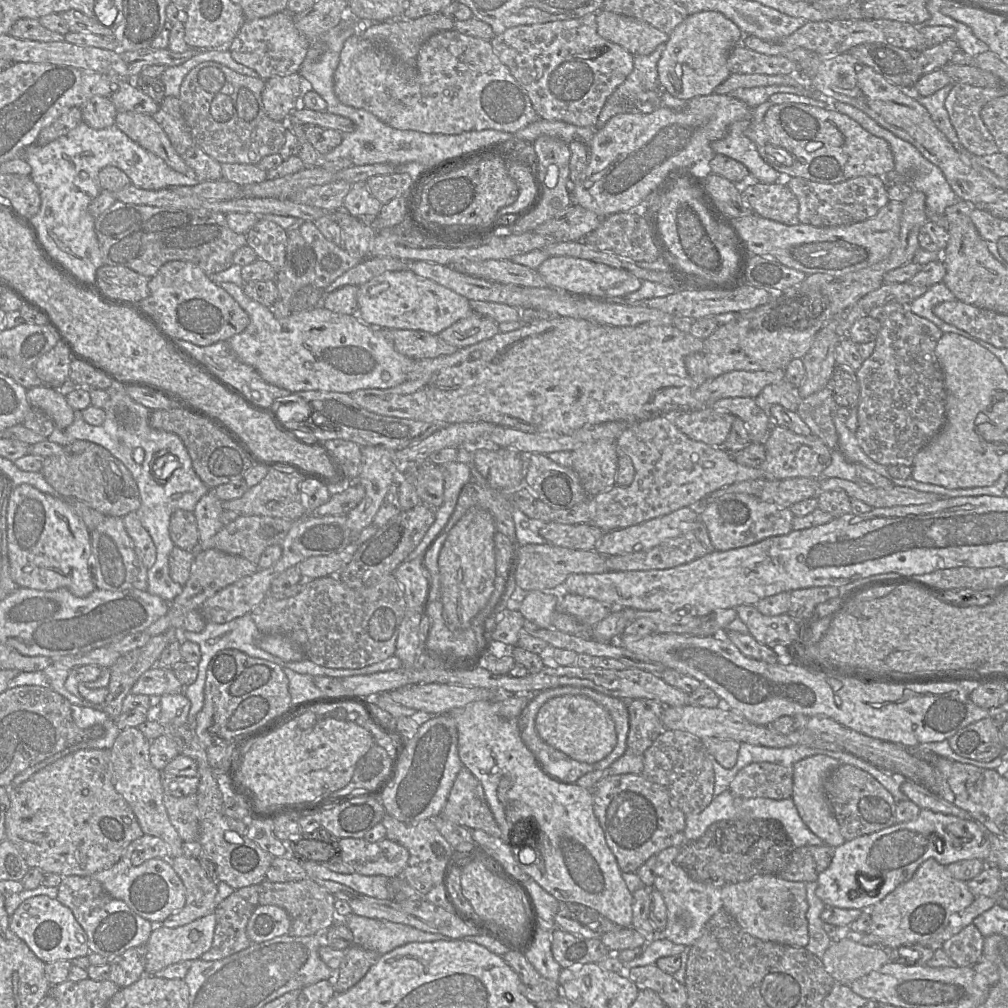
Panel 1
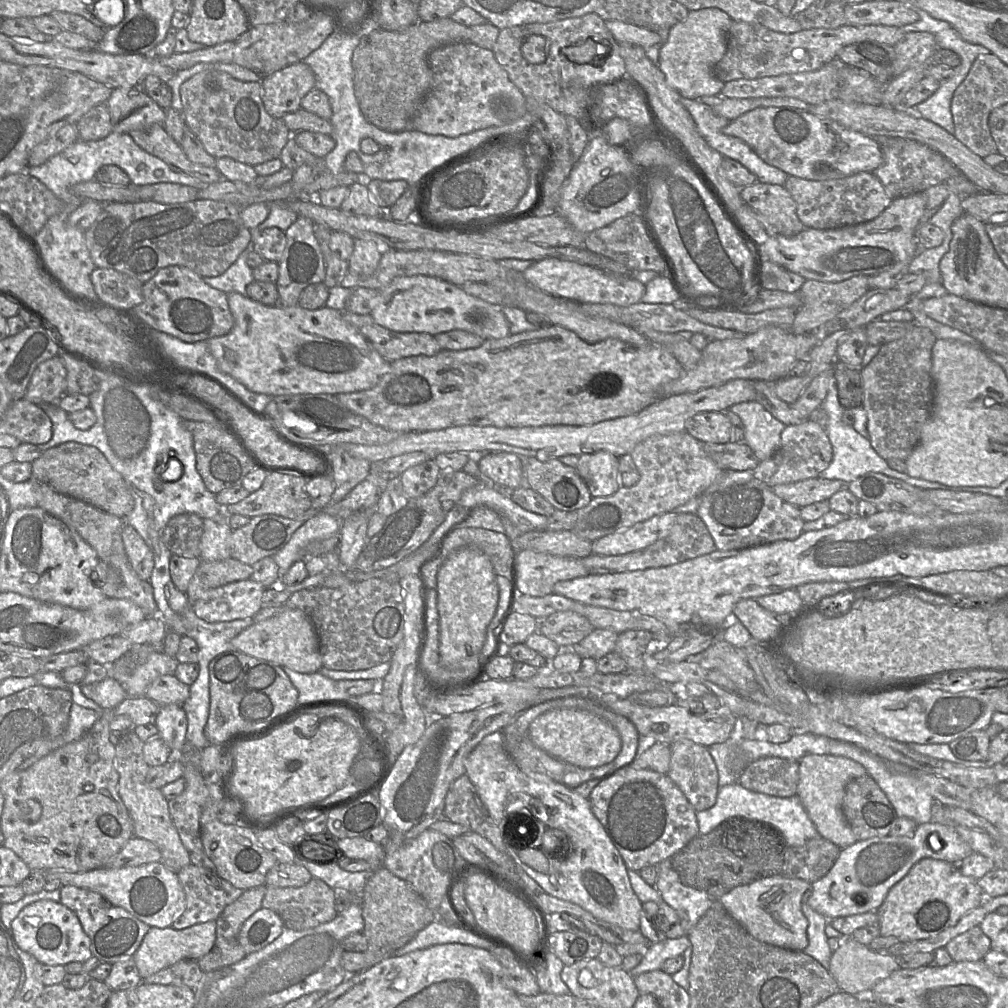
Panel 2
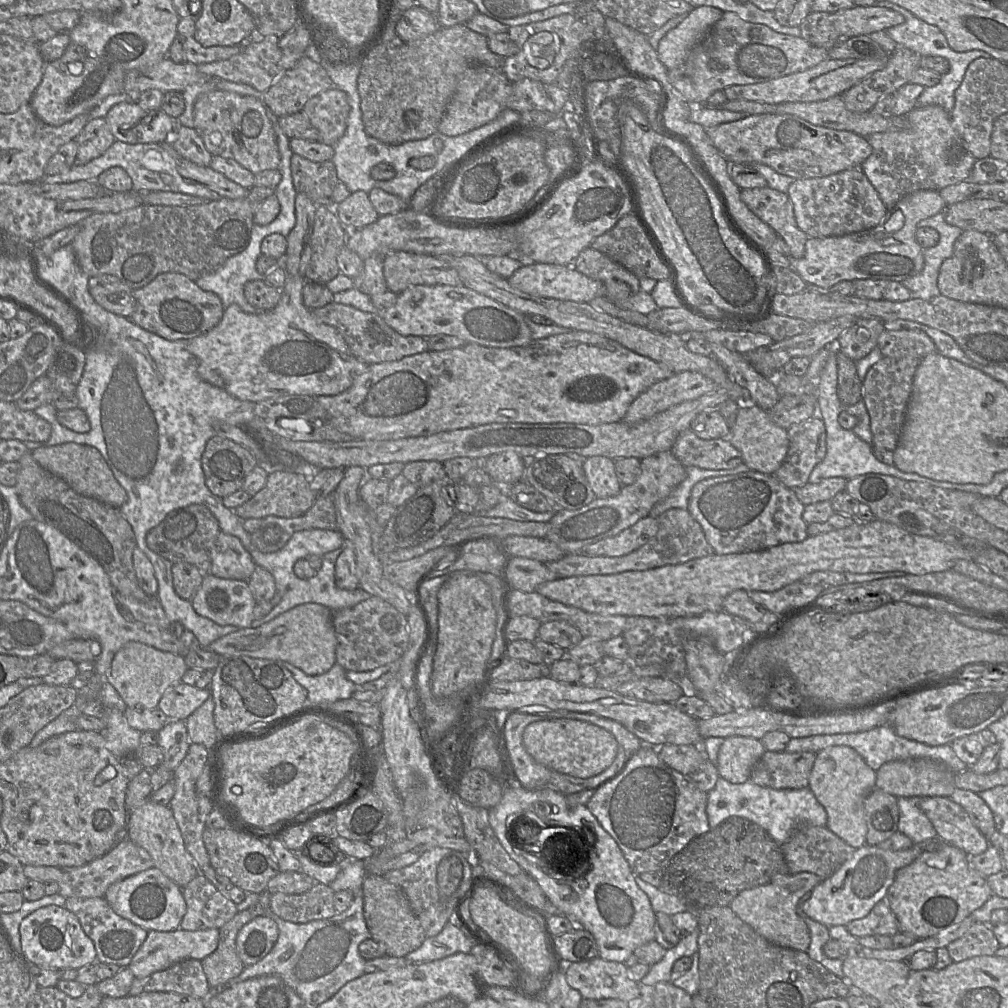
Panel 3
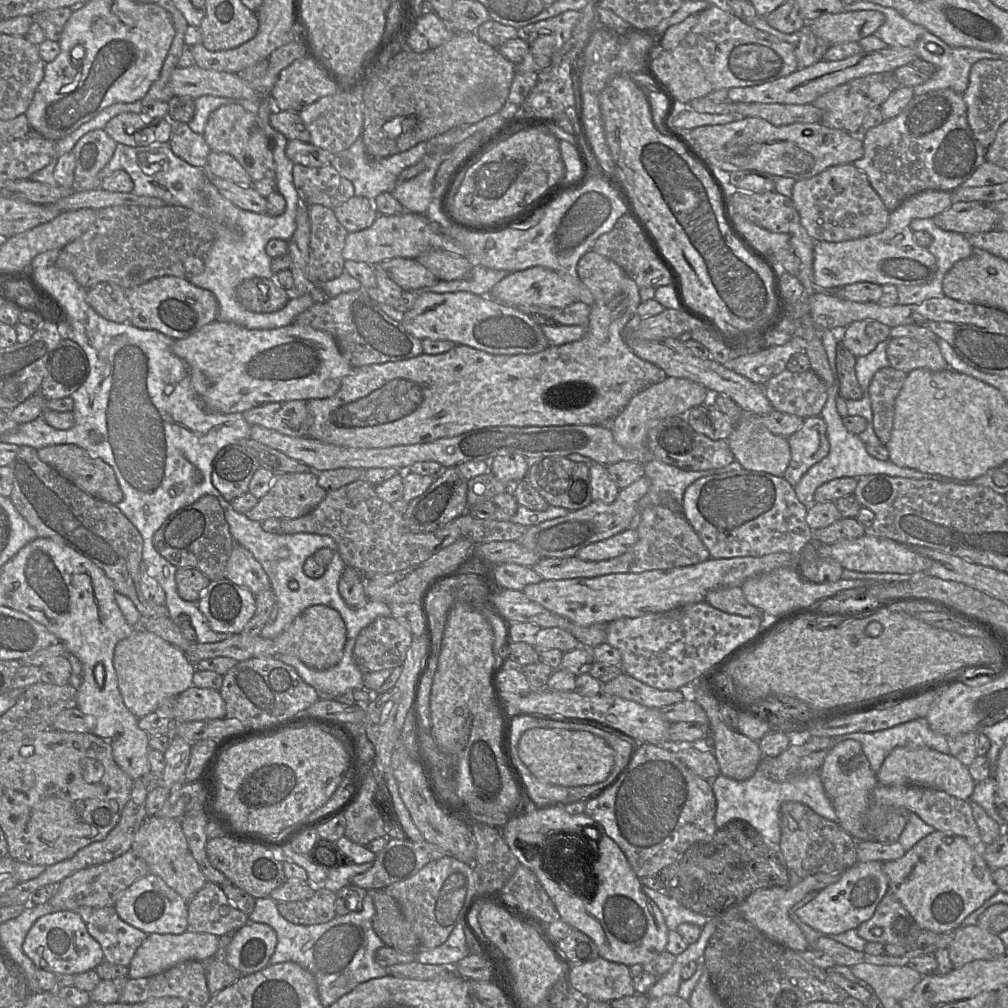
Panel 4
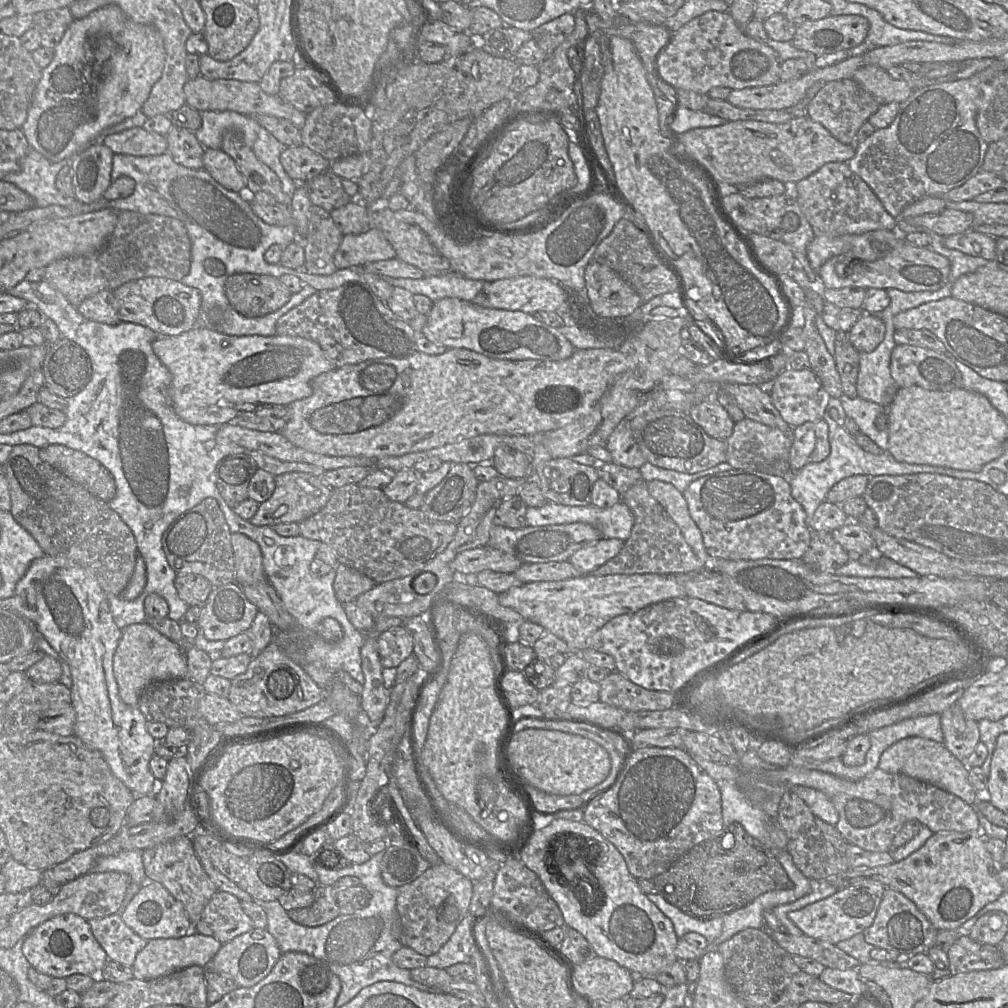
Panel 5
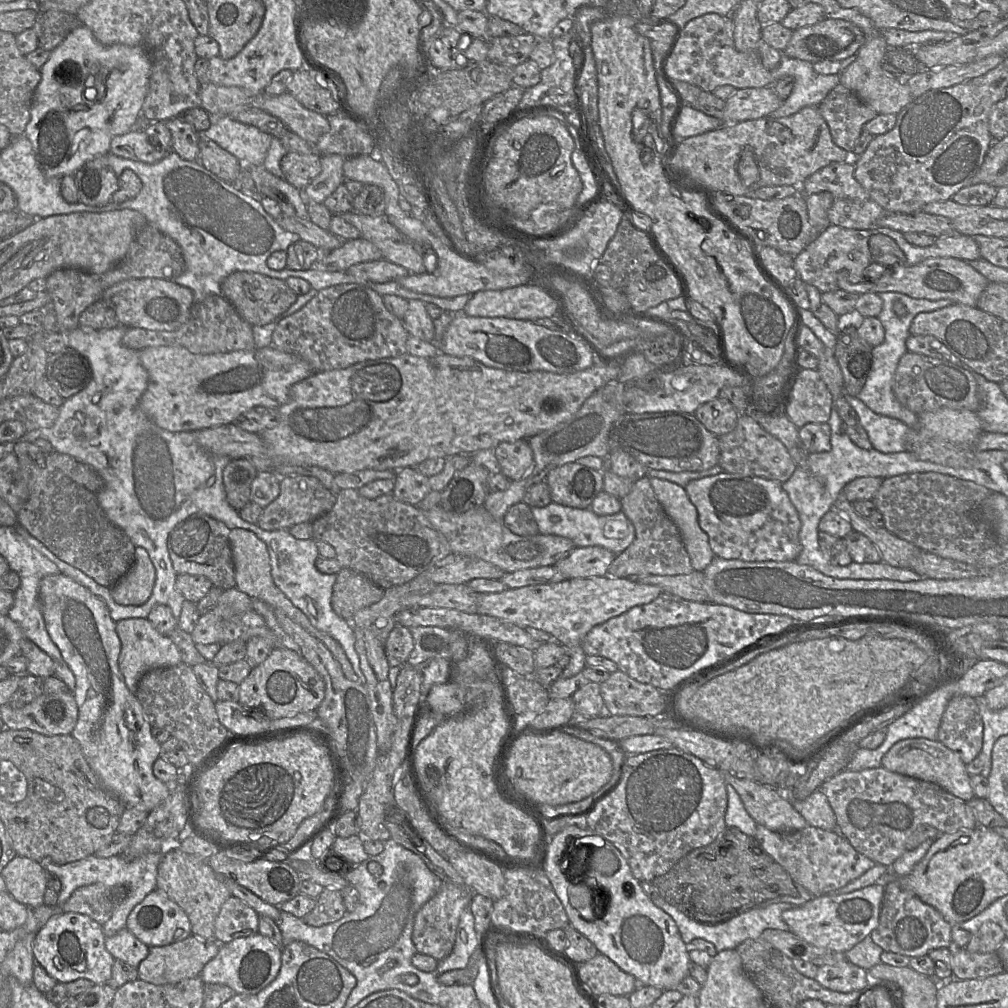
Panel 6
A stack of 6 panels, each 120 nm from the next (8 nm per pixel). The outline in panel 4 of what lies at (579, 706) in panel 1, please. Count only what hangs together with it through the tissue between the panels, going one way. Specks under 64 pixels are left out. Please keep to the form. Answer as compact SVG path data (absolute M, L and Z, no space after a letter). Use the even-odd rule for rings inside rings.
M531 728L518 743L518 755L540 781L560 786L592 785L604 781L611 773L615 752L601 737L582 730Z

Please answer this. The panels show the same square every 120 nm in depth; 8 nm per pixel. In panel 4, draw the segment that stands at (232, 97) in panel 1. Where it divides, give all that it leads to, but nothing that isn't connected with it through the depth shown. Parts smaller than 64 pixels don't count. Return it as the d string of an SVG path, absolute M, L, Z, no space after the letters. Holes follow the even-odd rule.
M231 103L222 105L210 114L204 129L203 137L211 151L225 152L232 155L242 165L253 182L266 178L275 179L275 162L272 150L268 147L269 138L266 136L257 114L247 111L239 104Z

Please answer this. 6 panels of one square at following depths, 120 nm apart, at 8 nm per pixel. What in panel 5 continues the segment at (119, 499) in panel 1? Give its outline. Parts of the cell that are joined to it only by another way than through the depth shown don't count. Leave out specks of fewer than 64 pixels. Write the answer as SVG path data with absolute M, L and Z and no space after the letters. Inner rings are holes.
M61 444L39 449L40 458L96 498L109 502L116 495L113 476L99 461Z

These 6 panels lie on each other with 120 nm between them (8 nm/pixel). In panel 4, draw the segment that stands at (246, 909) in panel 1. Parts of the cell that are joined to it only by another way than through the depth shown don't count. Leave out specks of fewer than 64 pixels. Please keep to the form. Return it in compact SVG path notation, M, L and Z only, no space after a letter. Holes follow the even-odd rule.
M229 933L220 936L217 951L211 957L202 961L211 995L232 985L242 976L238 970L226 961L227 951L233 935L233 933Z

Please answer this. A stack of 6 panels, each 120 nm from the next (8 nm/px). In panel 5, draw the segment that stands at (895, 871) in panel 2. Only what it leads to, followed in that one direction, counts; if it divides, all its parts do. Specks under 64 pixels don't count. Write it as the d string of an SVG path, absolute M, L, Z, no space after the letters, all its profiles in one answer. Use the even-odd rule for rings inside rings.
M876 880L856 882L825 899L790 912L788 917L805 935L836 945L872 925L885 889L885 885Z

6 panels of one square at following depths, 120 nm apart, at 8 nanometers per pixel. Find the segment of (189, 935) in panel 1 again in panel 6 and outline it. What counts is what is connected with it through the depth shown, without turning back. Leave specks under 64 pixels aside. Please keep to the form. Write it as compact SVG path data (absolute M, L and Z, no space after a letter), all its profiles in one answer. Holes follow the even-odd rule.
M193 934L184 940L165 945L150 947L148 956L138 965L138 979L155 984L175 984L182 980L200 976L207 962L219 952L216 940L201 939Z

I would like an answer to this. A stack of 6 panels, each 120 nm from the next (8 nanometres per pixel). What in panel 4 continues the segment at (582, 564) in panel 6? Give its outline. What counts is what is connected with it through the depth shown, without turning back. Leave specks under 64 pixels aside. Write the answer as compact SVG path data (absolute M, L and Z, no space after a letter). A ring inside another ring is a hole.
M626 529L608 539L589 544L579 550L575 556L584 561L609 560L624 554L637 540L637 530Z

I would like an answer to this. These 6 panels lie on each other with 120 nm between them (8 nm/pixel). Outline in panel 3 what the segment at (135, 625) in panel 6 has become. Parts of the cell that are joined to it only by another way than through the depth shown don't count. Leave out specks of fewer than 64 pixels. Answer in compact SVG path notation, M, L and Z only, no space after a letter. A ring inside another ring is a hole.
M131 641L115 654L108 672L108 682L116 689L126 707L154 709L158 707L166 689L182 681L187 669L183 656Z

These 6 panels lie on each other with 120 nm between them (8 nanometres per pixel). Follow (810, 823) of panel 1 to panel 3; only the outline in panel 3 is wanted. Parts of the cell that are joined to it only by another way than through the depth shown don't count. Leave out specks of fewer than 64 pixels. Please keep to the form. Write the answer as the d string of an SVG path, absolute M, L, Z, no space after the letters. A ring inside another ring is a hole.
M843 745L830 746L816 753L808 787L826 810L827 828L854 849L867 844L863 804L875 786L876 771L869 767L853 748Z

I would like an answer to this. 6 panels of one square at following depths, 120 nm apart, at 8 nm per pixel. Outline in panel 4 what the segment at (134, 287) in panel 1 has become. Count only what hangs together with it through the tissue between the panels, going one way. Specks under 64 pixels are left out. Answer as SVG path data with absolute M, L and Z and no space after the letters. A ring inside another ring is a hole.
M100 282L87 290L86 301L107 320L130 323L131 304L121 286L113 282Z

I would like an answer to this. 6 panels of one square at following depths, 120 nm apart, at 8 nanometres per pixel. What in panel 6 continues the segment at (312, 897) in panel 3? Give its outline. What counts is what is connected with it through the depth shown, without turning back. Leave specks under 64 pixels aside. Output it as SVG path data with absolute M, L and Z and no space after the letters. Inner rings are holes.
M324 888L313 910L302 919L310 926L320 927L338 921L346 913L341 891Z

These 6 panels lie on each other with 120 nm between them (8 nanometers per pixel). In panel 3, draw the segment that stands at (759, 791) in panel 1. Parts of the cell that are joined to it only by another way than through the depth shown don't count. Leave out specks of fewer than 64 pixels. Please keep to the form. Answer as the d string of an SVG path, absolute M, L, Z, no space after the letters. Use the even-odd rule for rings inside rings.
M766 750L752 768L749 780L773 789L800 789L808 786L815 759L816 753L811 751Z

